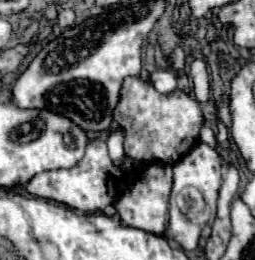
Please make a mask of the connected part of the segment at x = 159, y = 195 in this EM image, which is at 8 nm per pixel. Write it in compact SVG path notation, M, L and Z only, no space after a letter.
M149 164L143 168L143 172L139 174L137 182L133 186L129 186L123 196L115 202L117 214L121 218L123 224L127 226L135 226L141 228L145 232L157 234L161 236L167 228L167 212L169 212L169 194L171 194L171 184L173 184L173 176L171 176L171 166L163 166L163 164Z

